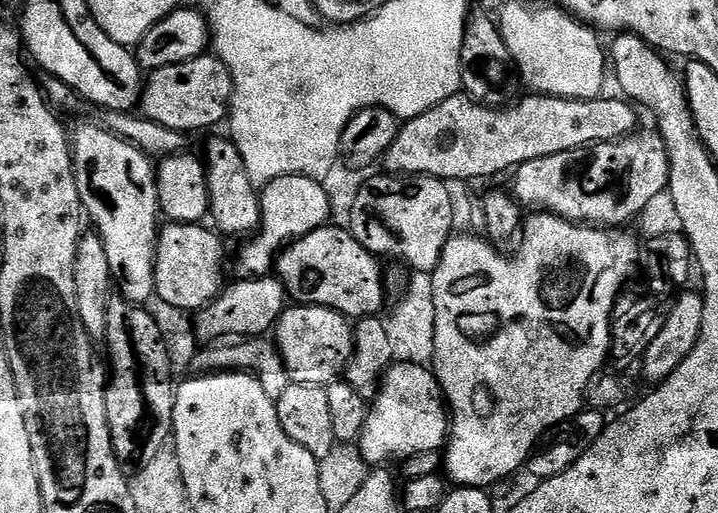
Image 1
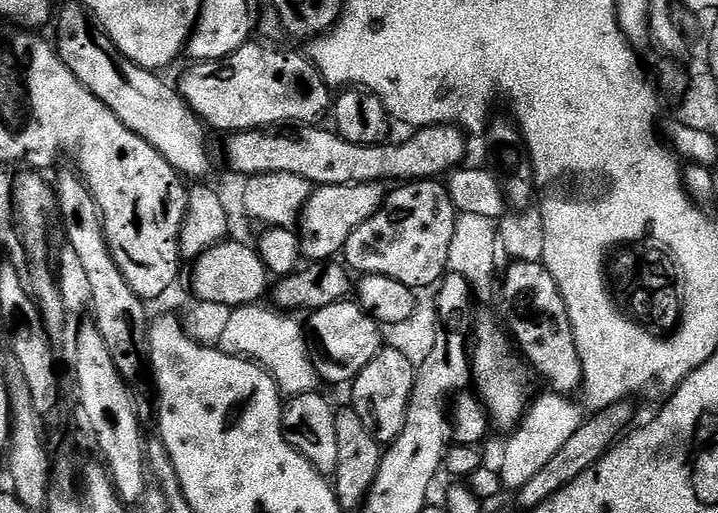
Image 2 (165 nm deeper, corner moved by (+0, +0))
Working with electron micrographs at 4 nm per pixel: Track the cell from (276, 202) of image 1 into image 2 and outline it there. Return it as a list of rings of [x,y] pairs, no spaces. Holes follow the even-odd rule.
[[[379,184],[319,185],[306,202],[298,221],[298,235],[303,259],[308,262],[328,262],[339,257],[344,244],[384,204],[386,188]]]

